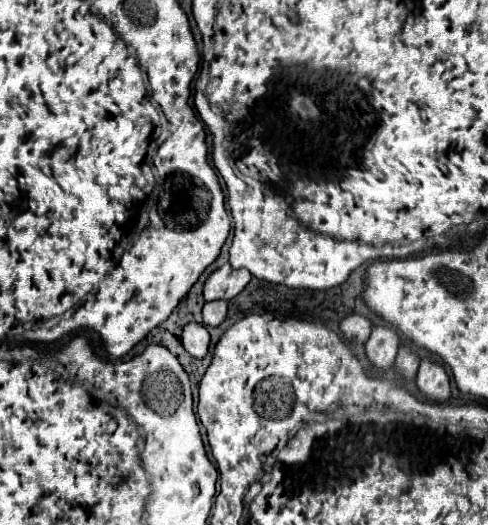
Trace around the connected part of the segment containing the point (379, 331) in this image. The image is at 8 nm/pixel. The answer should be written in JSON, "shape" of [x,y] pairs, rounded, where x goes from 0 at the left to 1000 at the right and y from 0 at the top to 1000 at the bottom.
{"shape":[[[766,621],[750,651],[750,678],[766,697],[795,701],[807,693],[816,659],[820,659],[820,640],[811,636],[811,629],[795,621]]]}

